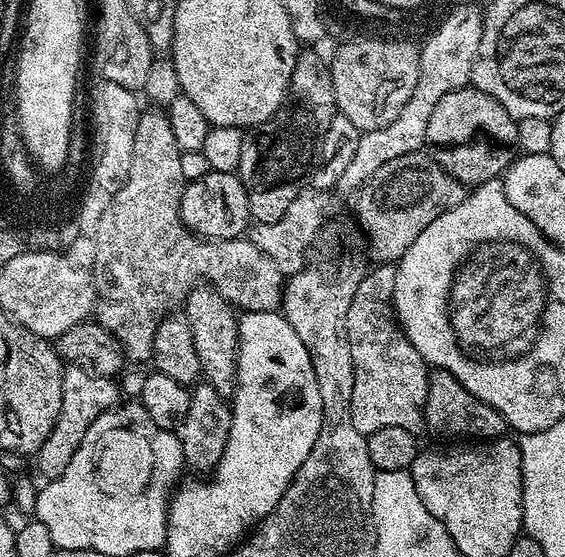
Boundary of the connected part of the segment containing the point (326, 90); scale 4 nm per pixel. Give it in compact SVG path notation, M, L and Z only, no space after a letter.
M308 47L297 55L288 94L278 111L269 121L249 128L242 139L238 176L248 192L253 222L278 223L278 219L286 215L286 207L290 207L305 188L306 178L313 168L312 160L322 149L326 131L338 112L329 62L325 58L323 61L316 51Z

